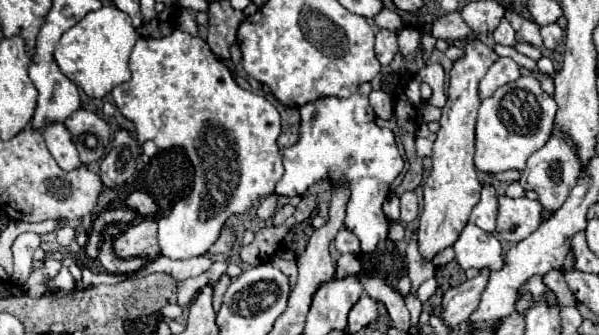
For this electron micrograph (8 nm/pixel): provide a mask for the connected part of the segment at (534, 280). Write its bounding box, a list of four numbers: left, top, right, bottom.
[519,276,557,304]

